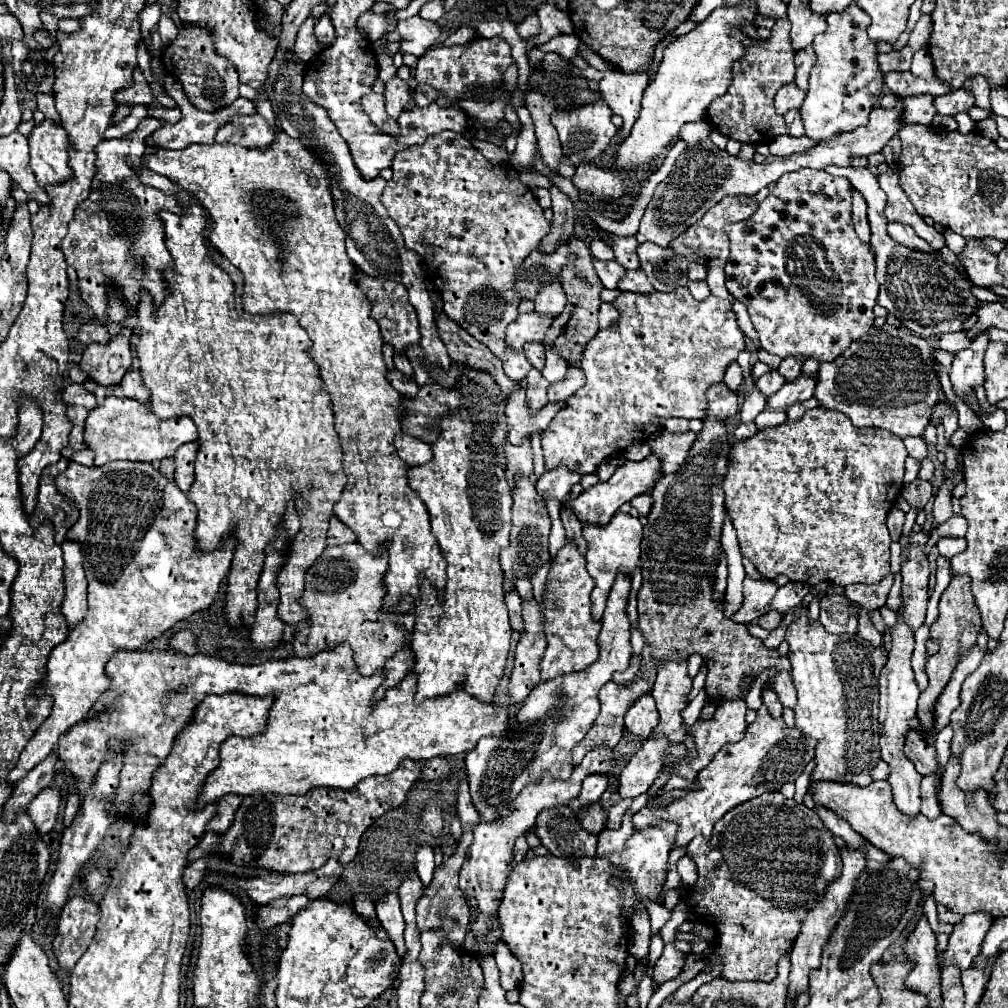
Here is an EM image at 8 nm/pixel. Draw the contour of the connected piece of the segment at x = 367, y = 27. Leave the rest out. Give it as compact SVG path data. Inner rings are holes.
M369 10L369 12L361 14L361 18L357 20L357 28L359 28L359 32L361 32L367 40L375 42L375 40L381 38L381 34L385 32L385 28L387 28L387 18L385 18L383 14L373 14L373 12Z

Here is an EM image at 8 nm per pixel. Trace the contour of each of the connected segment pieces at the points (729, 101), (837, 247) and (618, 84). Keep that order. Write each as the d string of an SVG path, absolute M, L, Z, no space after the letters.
M789 18L777 20L775 26L771 28L771 38L765 40L763 44L757 44L755 40L745 38L741 34L735 34L735 38L747 42L749 56L745 56L733 66L733 84L729 86L727 94L721 96L719 100L713 100L713 104L709 106L707 118L711 126L719 130L723 136L745 144L763 144L763 142L771 142L775 136L789 134L783 116L779 116L773 106L773 98L777 90L783 84L789 84L795 76L795 66L793 66L795 52L789 40Z
M801 168L797 172L787 172L785 176L781 176L777 180L773 192L757 206L757 212L751 218L741 220L737 224L731 224L729 228L725 228L725 232L727 232L729 242L731 242L731 256L729 256L729 262L725 264L727 290L731 292L731 296L735 300L739 300L741 304L747 306L749 318L751 318L757 334L759 334L761 348L767 350L769 354L775 354L779 358L793 356L797 360L817 358L821 362L829 362L829 360L835 360L841 352L845 352L853 340L859 340L873 326L873 320L875 320L873 306L877 302L879 284L877 284L877 278L875 278L873 250L865 248L865 244L861 244L861 240L857 240L857 234L853 232L853 222L851 222L851 184L849 184L849 180L831 176L831 174L823 172L823 170L811 170L811 168Z
M585 44L579 46L579 54L587 60L587 64L603 72L599 92L611 106L611 110L623 118L623 128L617 132L617 136L621 140L627 138L641 110L641 96L649 84L647 70L643 68L641 72L631 72L631 74L611 70L607 62L601 60L601 56L597 56L597 52L593 52L591 48L585 48Z

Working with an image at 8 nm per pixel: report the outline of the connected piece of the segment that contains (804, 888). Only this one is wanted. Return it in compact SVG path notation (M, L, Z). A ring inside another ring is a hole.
M765 792L765 796L759 796L757 800L749 800L749 804L739 804L737 808L733 808L733 812L727 812L713 828L713 836L709 840L709 846L707 848L699 848L699 836L693 838L687 846L687 856L697 864L697 870L699 870L699 878L697 878L697 884L693 888L689 888L687 892L689 894L683 894L687 904L689 904L689 910L691 914L695 914L697 922L703 922L711 928L715 928L717 932L717 940L715 940L715 952L719 954L717 958L713 958L711 966L723 966L723 978L725 980L761 980L761 982L771 982L775 976L777 976L777 960L787 954L793 946L793 940L795 936L799 934L801 930L801 922L805 920L807 912L811 910L811 906L821 898L825 886L829 882L835 880L835 862L837 862L837 876L841 876L841 856L839 856L839 850L833 842L833 834L825 828L825 824L821 822L821 818L809 810L807 806L803 804L797 804L795 800L787 800L781 792Z

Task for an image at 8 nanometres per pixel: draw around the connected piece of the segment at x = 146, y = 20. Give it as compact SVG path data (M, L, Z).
M153 2L153 4L147 4L145 10L139 14L141 16L141 32L143 32L143 38L147 40L149 38L149 30L153 30L161 18L161 4L159 2Z

